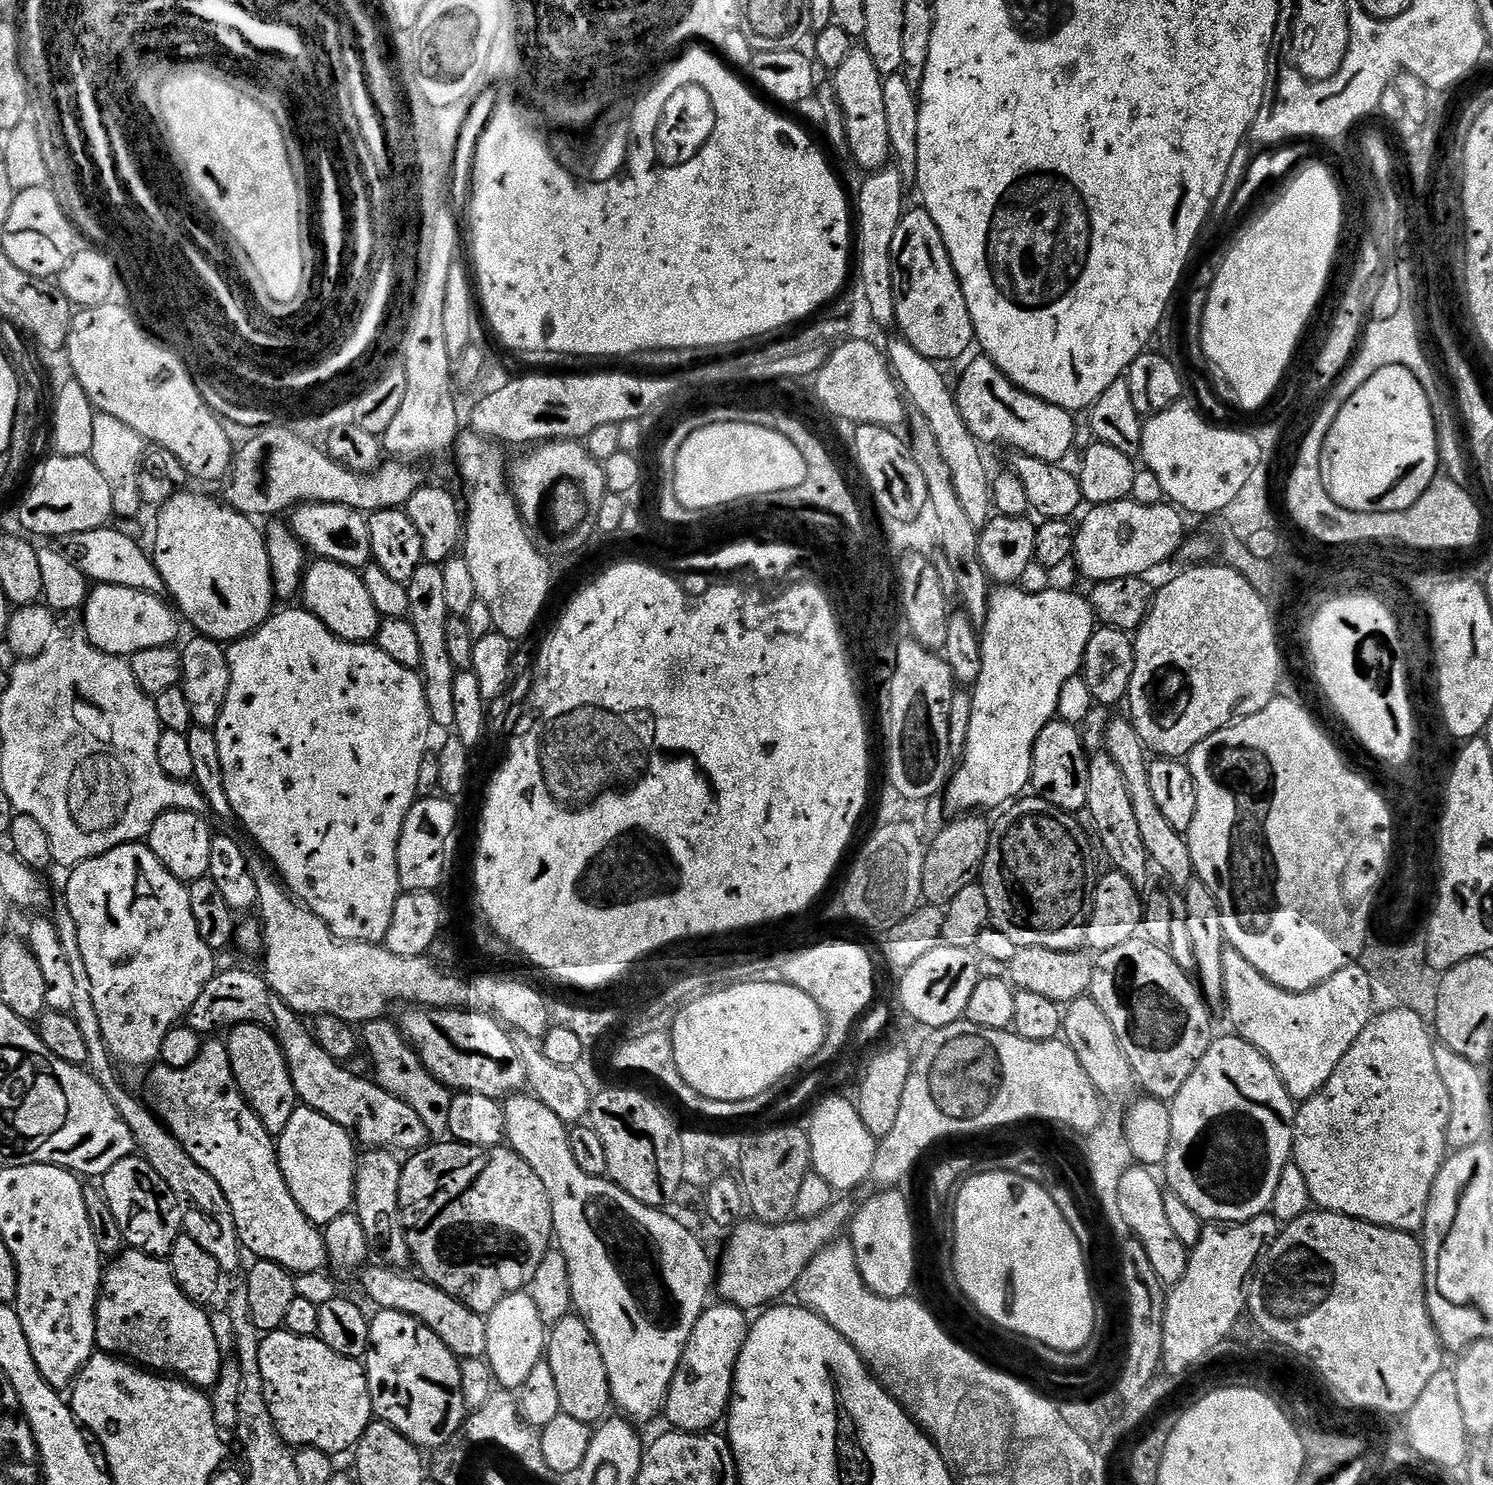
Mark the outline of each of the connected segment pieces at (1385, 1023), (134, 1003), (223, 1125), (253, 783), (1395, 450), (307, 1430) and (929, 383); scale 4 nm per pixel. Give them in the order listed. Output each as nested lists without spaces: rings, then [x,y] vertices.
[[[1396,1009],[1386,1010],[1385,1013],[1377,1012],[1372,1017],[1372,1021],[1366,1026],[1366,1030],[1362,1030],[1362,1034],[1358,1034],[1358,1039],[1355,1040],[1354,1046],[1350,1046],[1350,1050],[1346,1050],[1346,1058],[1342,1058],[1342,1062],[1338,1062],[1338,1070],[1334,1070],[1334,1074],[1330,1074],[1330,1082],[1326,1082],[1326,1086],[1322,1086],[1322,1090],[1318,1090],[1318,1094],[1314,1094],[1309,1100],[1303,1101],[1296,1110],[1296,1125],[1294,1126],[1294,1142],[1292,1143],[1292,1160],[1302,1170],[1302,1175],[1306,1180],[1306,1185],[1309,1186],[1309,1194],[1311,1203],[1317,1209],[1326,1212],[1337,1212],[1343,1216],[1349,1216],[1355,1220],[1365,1220],[1371,1224],[1377,1224],[1383,1228],[1393,1228],[1399,1232],[1410,1232],[1413,1234],[1419,1233],[1424,1227],[1424,1219],[1426,1218],[1426,1206],[1430,1202],[1430,1190],[1434,1186],[1434,1178],[1438,1178],[1440,1168],[1449,1155],[1450,1149],[1448,1146],[1448,1127],[1450,1126],[1450,1094],[1446,1094],[1446,1086],[1442,1082],[1442,1074],[1438,1074],[1438,1065],[1434,1059],[1434,1046],[1437,1041],[1434,1039],[1433,1029],[1430,1024],[1419,1016],[1418,1012],[1413,1009]]]
[[[137,842],[134,844],[123,844],[98,858],[90,858],[86,862],[76,865],[67,873],[68,885],[64,888],[62,900],[67,904],[68,910],[74,923],[78,928],[78,945],[82,952],[82,959],[86,964],[86,972],[90,974],[91,989],[95,1009],[98,1010],[98,1019],[102,1026],[102,1038],[111,1052],[112,1056],[121,1064],[129,1064],[132,1068],[144,1068],[155,1065],[160,1060],[162,1042],[171,1028],[177,1027],[187,1017],[188,1011],[198,1002],[198,994],[206,990],[206,982],[216,975],[218,965],[217,957],[210,946],[202,942],[202,934],[198,934],[198,922],[194,922],[194,910],[190,910],[190,894],[188,893],[185,881],[174,878],[162,862],[148,848],[147,843]]]
[[[212,1038],[209,1042],[201,1043],[200,1053],[196,1061],[185,1068],[170,1068],[167,1066],[156,1066],[151,1069],[152,1072],[152,1092],[156,1095],[155,1111],[158,1113],[159,1119],[163,1121],[167,1129],[176,1137],[176,1140],[185,1148],[186,1153],[190,1154],[194,1162],[198,1164],[206,1173],[214,1178],[222,1188],[222,1192],[226,1196],[226,1200],[230,1204],[230,1210],[233,1211],[234,1223],[237,1226],[238,1238],[245,1253],[253,1252],[256,1260],[269,1260],[278,1266],[282,1266],[288,1272],[299,1274],[301,1272],[318,1272],[328,1264],[328,1247],[324,1241],[323,1231],[317,1225],[313,1224],[310,1218],[299,1209],[297,1202],[294,1200],[290,1190],[287,1188],[286,1180],[283,1177],[282,1170],[279,1168],[279,1154],[277,1152],[277,1141],[274,1139],[273,1133],[266,1130],[266,1126],[262,1126],[262,1122],[258,1118],[258,1114],[254,1114],[254,1110],[246,1102],[246,1098],[241,1094],[238,1082],[234,1078],[234,1070],[230,1064],[230,1054],[228,1053],[228,1045],[223,1039]]]
[[[303,607],[277,611],[251,636],[229,643],[226,651],[230,662],[230,694],[226,694],[226,706],[214,729],[218,738],[218,755],[222,757],[222,774],[226,778],[226,794],[230,798],[233,817],[244,823],[244,828],[256,839],[256,844],[272,859],[271,867],[277,868],[285,889],[305,908],[310,909],[338,938],[357,940],[367,944],[380,944],[387,938],[391,915],[402,889],[398,878],[398,842],[408,811],[418,797],[418,770],[422,770],[422,758],[429,755],[428,731],[434,725],[426,706],[426,690],[421,673],[407,668],[375,643],[351,644],[339,640],[314,614]]]
[[[1401,365],[1379,369],[1345,402],[1326,436],[1321,474],[1330,498],[1355,512],[1401,512],[1414,506],[1442,468],[1437,417],[1411,370]]]
[[[287,1330],[267,1333],[261,1339],[258,1360],[261,1362],[262,1382],[265,1383],[265,1400],[270,1417],[285,1444],[296,1450],[314,1447],[329,1454],[344,1452],[347,1448],[348,1451],[355,1449],[366,1426],[374,1419],[368,1374],[361,1361],[346,1358],[338,1354],[338,1350],[330,1350],[330,1346],[326,1346],[326,1342],[317,1337],[299,1336]]]
[[[901,336],[890,339],[887,346],[884,346],[884,352],[901,391],[909,403],[924,414],[924,418],[932,428],[938,450],[950,468],[955,494],[961,509],[964,510],[972,527],[977,531],[984,529],[992,517],[992,478],[991,475],[988,476],[986,464],[980,454],[982,450],[979,441],[973,438],[965,420],[961,417],[950,384],[947,384],[935,361],[926,359]]]

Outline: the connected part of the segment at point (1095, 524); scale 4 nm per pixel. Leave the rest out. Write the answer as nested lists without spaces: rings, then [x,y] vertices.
[[[1129,498],[1098,504],[1087,510],[1088,513],[1083,513],[1084,521],[1076,528],[1074,565],[1088,582],[1147,577],[1151,568],[1166,563],[1175,552],[1177,555],[1186,539],[1185,513],[1168,502],[1151,508]]]

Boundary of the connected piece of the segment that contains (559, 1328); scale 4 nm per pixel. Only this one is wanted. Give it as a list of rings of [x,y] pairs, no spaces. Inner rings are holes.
[[[570,1314],[551,1325],[546,1336],[546,1359],[550,1362],[550,1370],[554,1370],[562,1401],[561,1413],[589,1426],[599,1425],[609,1415],[608,1408],[613,1407],[612,1391],[606,1362],[602,1362],[602,1350],[598,1350],[598,1342],[594,1342],[594,1334],[590,1334],[586,1322]]]

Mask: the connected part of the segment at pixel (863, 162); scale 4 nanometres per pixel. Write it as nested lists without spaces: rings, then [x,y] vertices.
[[[853,47],[851,54],[834,70],[834,91],[845,116],[849,148],[861,170],[885,167],[890,160],[890,136],[887,133],[886,109],[883,101],[884,81],[874,66],[874,58],[863,47]]]

